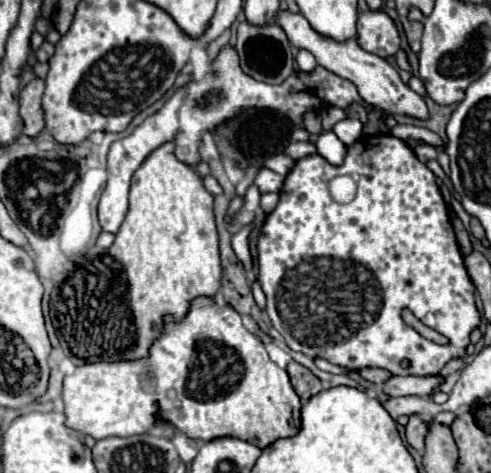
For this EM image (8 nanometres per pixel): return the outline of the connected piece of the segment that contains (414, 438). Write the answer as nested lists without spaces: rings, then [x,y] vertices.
[[[410,416],[410,422],[406,424],[406,442],[422,452],[424,450],[424,436],[426,436],[426,422],[420,416]]]

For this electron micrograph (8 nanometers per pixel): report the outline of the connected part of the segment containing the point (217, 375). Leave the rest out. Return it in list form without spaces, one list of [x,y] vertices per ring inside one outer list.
[[[196,298],[192,302],[192,308],[190,308],[190,312],[186,314],[184,320],[180,320],[176,324],[170,316],[166,316],[164,318],[164,324],[166,324],[166,330],[154,342],[154,346],[150,348],[150,358],[146,358],[146,360],[130,360],[130,362],[84,364],[84,366],[78,366],[72,376],[66,376],[64,378],[64,394],[62,396],[64,396],[64,406],[66,406],[66,426],[68,428],[78,430],[82,434],[90,434],[94,440],[102,440],[102,438],[110,438],[110,436],[134,436],[134,434],[142,434],[148,428],[152,428],[154,426],[154,414],[160,410],[162,416],[168,422],[172,422],[180,432],[184,432],[186,436],[190,436],[194,440],[204,440],[204,442],[214,440],[214,438],[222,438],[222,436],[232,436],[232,438],[240,438],[240,440],[246,440],[246,442],[254,442],[258,448],[266,448],[272,442],[276,442],[278,438],[290,438],[290,436],[298,434],[300,422],[302,422],[300,420],[302,404],[300,404],[300,398],[298,398],[298,394],[294,392],[294,388],[290,384],[290,376],[288,376],[288,372],[284,368],[280,368],[276,362],[270,360],[270,356],[268,356],[264,344],[258,340],[258,336],[250,334],[244,328],[242,318],[240,318],[238,312],[234,312],[230,306],[224,306],[222,310],[218,310],[216,302],[210,300],[210,298]]]

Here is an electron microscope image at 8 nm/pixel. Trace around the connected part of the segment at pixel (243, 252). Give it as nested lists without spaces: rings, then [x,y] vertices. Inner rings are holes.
[[[252,224],[250,226],[244,226],[238,234],[234,234],[232,238],[232,248],[236,252],[236,256],[240,258],[240,262],[244,264],[244,268],[250,272],[252,270],[252,258],[250,258],[250,250],[248,250],[248,234],[252,230]]]

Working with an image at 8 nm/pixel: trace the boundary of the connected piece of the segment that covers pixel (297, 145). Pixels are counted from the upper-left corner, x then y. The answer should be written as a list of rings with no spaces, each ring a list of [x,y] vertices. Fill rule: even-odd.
[[[290,142],[290,144],[286,144],[286,148],[284,148],[284,154],[290,156],[292,160],[300,160],[300,158],[310,156],[310,154],[314,154],[314,152],[316,152],[316,148],[314,148],[314,144],[310,144],[310,142]]]

